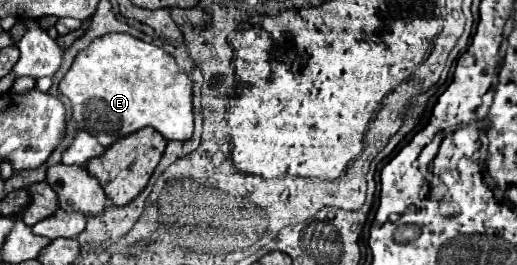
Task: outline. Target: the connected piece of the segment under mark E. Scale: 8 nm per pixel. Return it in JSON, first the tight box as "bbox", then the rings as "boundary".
{"bbox":[58,33,194,147],"boundary":[[[112,33],[112,35],[102,35],[102,39],[94,39],[88,49],[82,49],[76,55],[72,67],[66,71],[58,89],[60,95],[64,95],[70,101],[72,119],[78,123],[78,127],[94,135],[98,143],[104,147],[144,127],[154,127],[158,133],[162,133],[164,139],[186,141],[192,137],[192,129],[194,129],[192,81],[188,79],[186,73],[178,69],[172,55],[132,35]]]}

